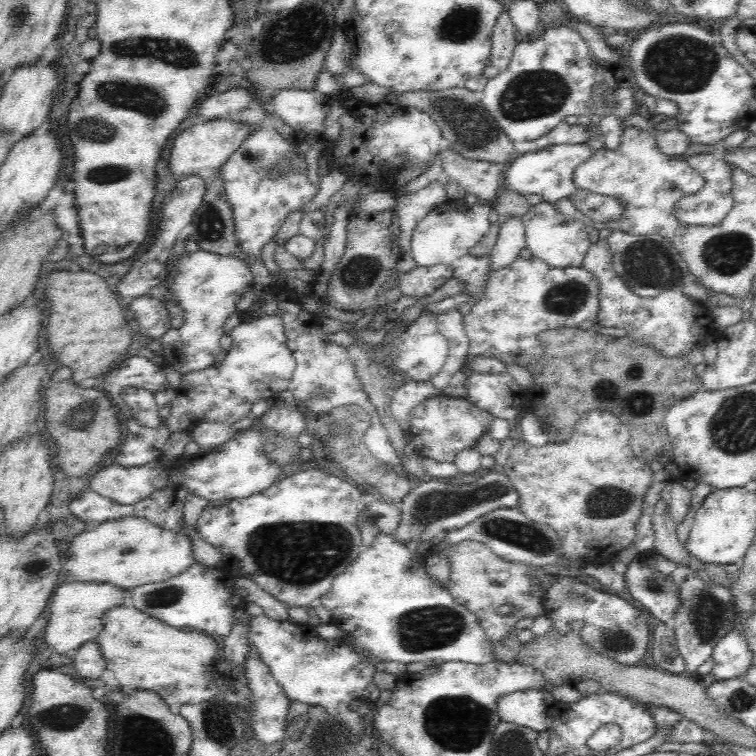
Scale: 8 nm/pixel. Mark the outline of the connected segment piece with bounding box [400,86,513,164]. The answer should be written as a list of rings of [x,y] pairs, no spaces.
[[[464,86],[434,92],[410,92],[400,94],[400,104],[429,114],[440,129],[442,146],[454,149],[463,157],[482,159],[494,164],[508,162],[512,158],[513,142],[502,130],[496,118],[486,111],[478,91],[474,92]]]

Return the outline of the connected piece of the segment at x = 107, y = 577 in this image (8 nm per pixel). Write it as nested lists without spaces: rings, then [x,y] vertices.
[[[122,518],[114,522],[104,522],[96,526],[90,532],[81,532],[70,540],[68,548],[62,557],[62,570],[66,572],[71,582],[104,582],[110,586],[122,589],[133,589],[145,584],[164,582],[174,578],[177,574],[185,571],[193,563],[192,542],[186,532],[180,534],[177,531],[162,530],[145,519]]]

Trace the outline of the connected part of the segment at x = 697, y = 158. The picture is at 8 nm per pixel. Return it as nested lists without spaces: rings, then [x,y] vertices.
[[[686,152],[678,155],[690,168],[704,177],[705,184],[698,192],[682,195],[673,206],[673,215],[677,226],[720,226],[733,207],[730,194],[731,180],[730,169],[726,160],[718,153],[699,153],[688,155]]]

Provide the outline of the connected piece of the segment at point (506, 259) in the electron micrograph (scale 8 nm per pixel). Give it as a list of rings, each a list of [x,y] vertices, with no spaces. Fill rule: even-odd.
[[[512,218],[502,224],[500,235],[494,249],[489,254],[489,273],[494,273],[504,268],[509,268],[525,248],[523,222],[520,218]]]

